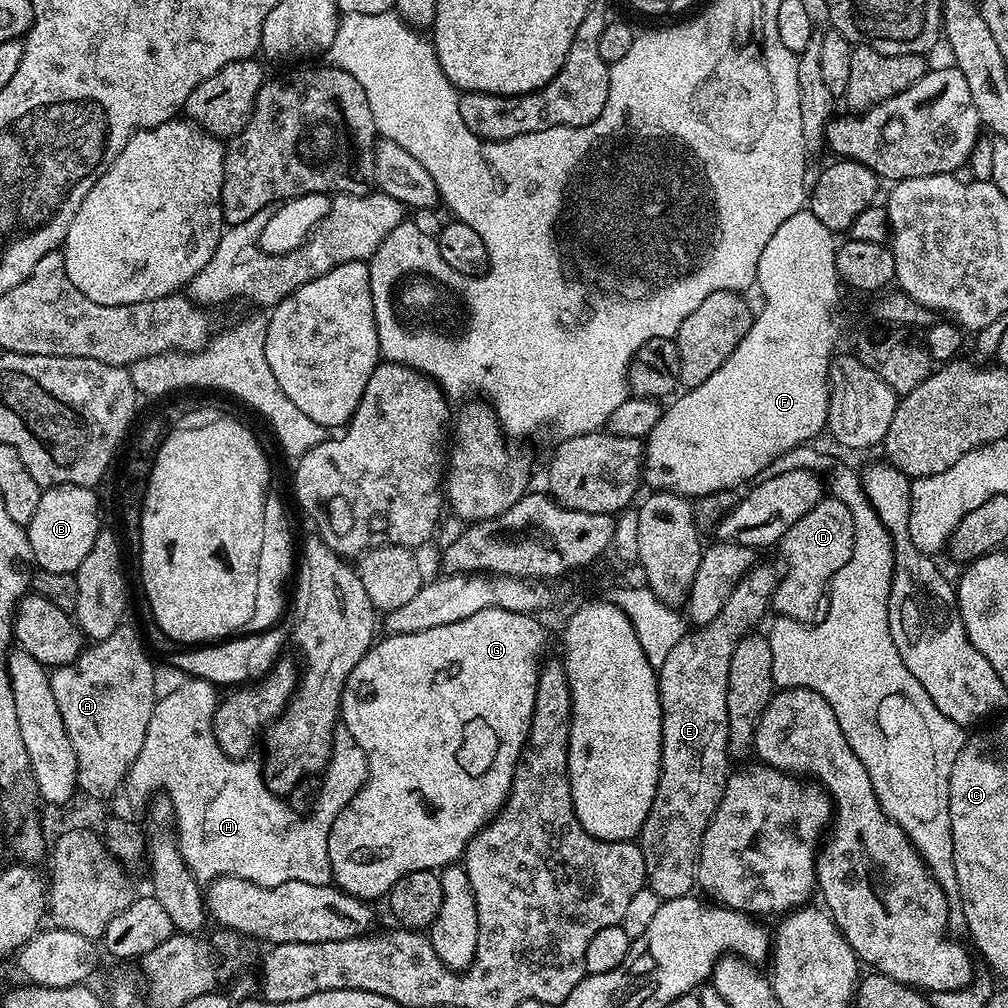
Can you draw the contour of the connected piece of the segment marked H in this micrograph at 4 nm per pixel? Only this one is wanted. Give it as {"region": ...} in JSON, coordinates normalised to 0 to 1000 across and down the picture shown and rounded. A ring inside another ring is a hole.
{"region":[[[187,673],[180,683],[156,693],[149,720],[147,737],[137,748],[125,775],[127,794],[131,798],[146,795],[160,782],[165,794],[171,798],[173,824],[179,846],[195,873],[209,875],[218,869],[244,871],[256,879],[277,879],[282,875],[306,875],[309,878],[328,878],[329,856],[325,850],[325,832],[331,819],[331,812],[339,808],[342,800],[359,784],[365,774],[365,750],[356,734],[347,728],[335,728],[329,734],[329,748],[319,767],[321,775],[317,787],[310,798],[307,810],[297,810],[285,802],[283,795],[273,790],[262,778],[260,762],[253,753],[229,754],[216,740],[210,723],[212,704],[216,697],[215,680],[208,676]]]}

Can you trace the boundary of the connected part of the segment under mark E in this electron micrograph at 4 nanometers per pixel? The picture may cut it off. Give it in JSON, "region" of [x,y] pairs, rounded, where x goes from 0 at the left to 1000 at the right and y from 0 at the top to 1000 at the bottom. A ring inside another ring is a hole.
{"region":[[[747,559],[738,574],[728,581],[724,593],[712,605],[712,609],[703,619],[691,622],[690,627],[684,626],[675,634],[673,641],[665,645],[661,657],[653,665],[655,677],[655,699],[657,700],[657,748],[655,749],[655,771],[645,808],[637,819],[633,836],[639,852],[639,872],[642,880],[655,889],[656,894],[668,893],[684,888],[691,880],[690,856],[694,850],[696,831],[700,819],[704,819],[712,796],[716,796],[718,782],[724,769],[724,751],[722,748],[722,713],[720,712],[720,685],[724,669],[724,653],[728,641],[747,626],[746,623],[763,606],[766,590],[772,574],[771,564],[762,560]]]}

